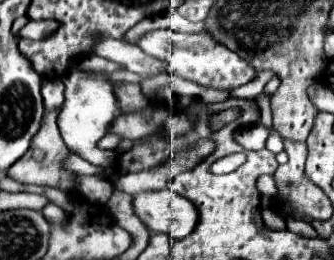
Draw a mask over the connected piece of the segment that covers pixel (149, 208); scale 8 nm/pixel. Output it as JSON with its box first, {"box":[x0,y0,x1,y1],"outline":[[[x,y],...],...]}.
{"box":[133,189,199,241],"outline":[[[171,189],[141,193],[141,197],[133,199],[133,207],[149,231],[167,233],[171,241],[185,239],[199,223],[197,207],[187,197],[179,197]]]}

